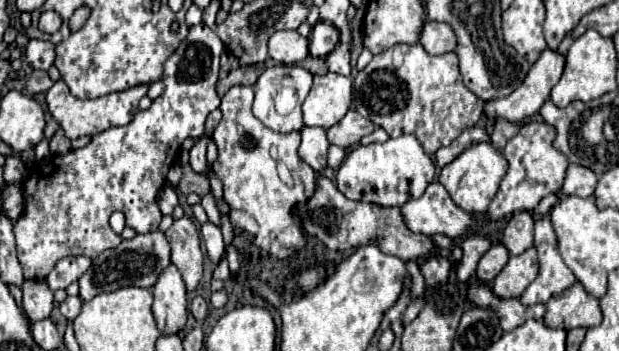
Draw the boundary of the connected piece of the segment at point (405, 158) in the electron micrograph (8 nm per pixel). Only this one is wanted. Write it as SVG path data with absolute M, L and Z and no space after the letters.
M400 135L396 139L388 139L386 143L354 147L336 173L336 187L352 201L364 201L382 207L400 207L412 199L418 199L434 181L434 177L434 161L424 151L420 141L416 141L416 137L412 135Z

